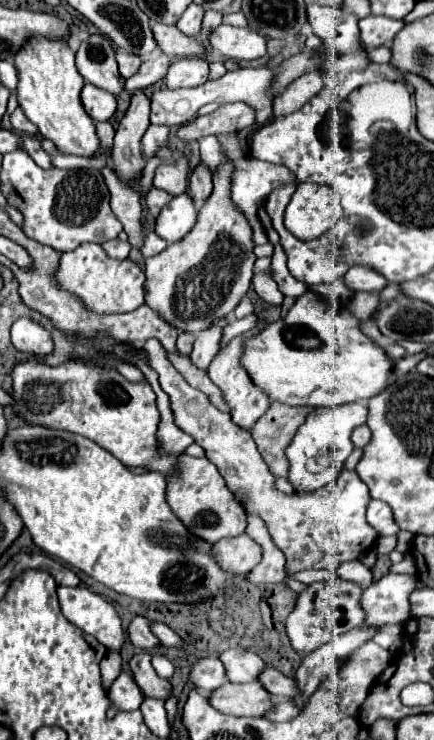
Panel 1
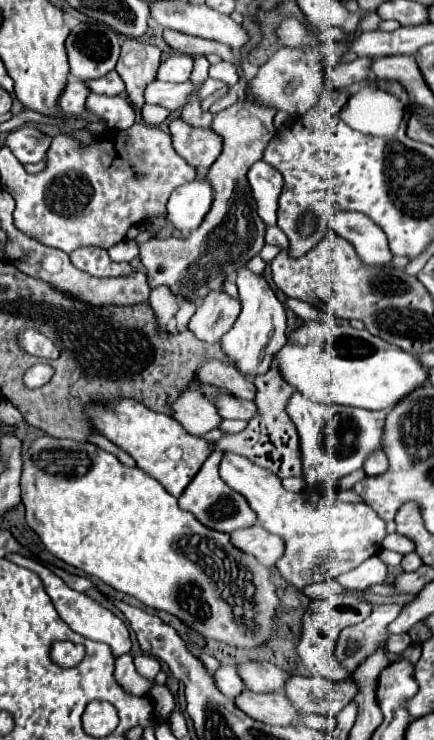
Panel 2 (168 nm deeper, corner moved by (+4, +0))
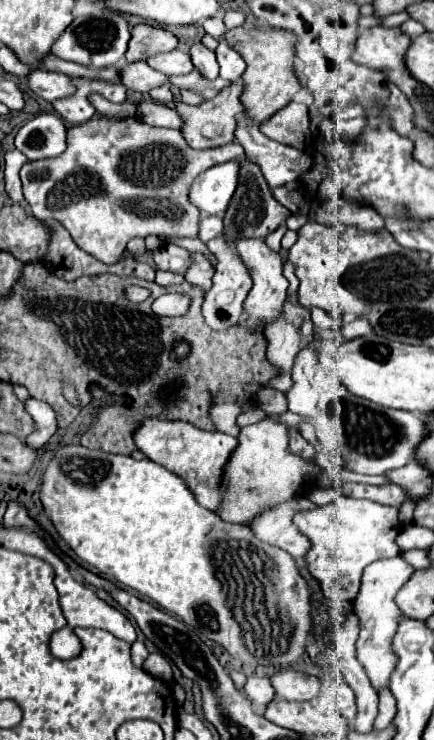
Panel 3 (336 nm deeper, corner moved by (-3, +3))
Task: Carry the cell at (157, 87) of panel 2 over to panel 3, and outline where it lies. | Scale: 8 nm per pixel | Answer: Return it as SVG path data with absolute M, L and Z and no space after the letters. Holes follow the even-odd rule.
M134 61L120 67L120 83L132 91L148 93L150 89L170 81L166 79L166 75L156 73L152 67L148 67L146 61Z

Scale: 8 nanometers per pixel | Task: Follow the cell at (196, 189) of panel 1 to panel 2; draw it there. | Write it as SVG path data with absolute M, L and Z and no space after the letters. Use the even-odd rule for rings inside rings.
M185 120L169 124L175 150L197 170L197 180L205 180L211 164L221 154L221 138L213 130L189 128Z

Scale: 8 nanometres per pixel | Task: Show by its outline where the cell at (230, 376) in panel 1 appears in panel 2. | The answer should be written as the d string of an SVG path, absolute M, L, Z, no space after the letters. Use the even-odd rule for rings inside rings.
M247 266L237 272L237 286L239 286L239 302L241 314L235 320L233 328L221 338L221 350L227 360L243 374L247 380L255 380L257 376L265 374L271 366L273 354L285 346L285 308L277 300L271 286L265 282L263 276L253 274Z

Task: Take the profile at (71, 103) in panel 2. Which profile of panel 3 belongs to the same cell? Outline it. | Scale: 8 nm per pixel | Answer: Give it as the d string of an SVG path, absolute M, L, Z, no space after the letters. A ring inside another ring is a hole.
M40 69L30 71L26 75L26 83L32 93L36 93L38 97L46 101L68 97L72 95L72 89L74 89L72 81L66 75L52 73L52 71L40 71Z

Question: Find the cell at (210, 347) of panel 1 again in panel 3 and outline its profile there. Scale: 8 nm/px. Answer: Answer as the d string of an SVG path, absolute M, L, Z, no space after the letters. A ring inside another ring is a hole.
M218 237L218 239L212 239L206 243L206 247L216 255L218 259L218 265L216 265L216 273L212 277L212 289L206 293L206 301L202 305L202 315L204 315L204 321L212 327L212 329L228 329L230 325L236 325L240 321L240 315L242 315L242 305L244 305L244 299L248 295L248 291L252 289L252 279L250 279L250 271L248 267L244 265L242 257L234 251L234 247L224 239L224 237Z

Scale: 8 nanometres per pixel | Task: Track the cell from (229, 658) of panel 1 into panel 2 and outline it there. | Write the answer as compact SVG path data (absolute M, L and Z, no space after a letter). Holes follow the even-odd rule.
M243 662L237 668L241 680L253 692L279 692L287 680L287 674L271 662Z

